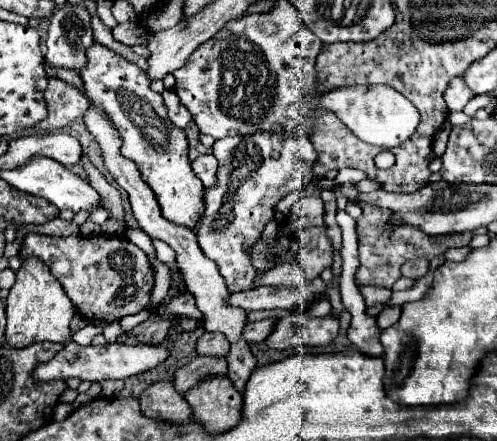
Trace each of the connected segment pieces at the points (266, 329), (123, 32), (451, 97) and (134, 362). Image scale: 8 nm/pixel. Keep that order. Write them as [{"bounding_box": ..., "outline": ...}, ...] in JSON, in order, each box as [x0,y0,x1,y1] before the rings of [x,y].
[{"bounding_box":[243,320,273,344],"outline":[[[261,320],[261,322],[251,322],[245,326],[243,330],[243,338],[247,344],[255,344],[255,342],[263,342],[273,330],[273,320]]]},{"bounding_box":[112,22,148,46],"outline":[[[129,22],[117,25],[112,29],[112,33],[116,40],[128,46],[143,45],[144,41],[148,42],[147,30]]]},{"bounding_box":[443,78,473,112],"outline":[[[453,78],[453,82],[449,82],[443,98],[447,102],[449,112],[461,112],[465,108],[465,104],[473,98],[473,92],[465,86],[463,78]]]},{"bounding_box":[33,342,169,382],"outline":[[[75,342],[65,344],[65,348],[53,356],[49,362],[37,364],[33,370],[33,380],[41,380],[41,382],[51,382],[51,380],[67,380],[67,378],[79,378],[79,380],[87,380],[87,382],[101,382],[101,380],[123,380],[135,374],[141,374],[145,370],[155,368],[157,364],[161,364],[165,358],[169,356],[169,352],[163,346],[121,346],[119,342],[109,344],[109,346],[79,346]]]}]

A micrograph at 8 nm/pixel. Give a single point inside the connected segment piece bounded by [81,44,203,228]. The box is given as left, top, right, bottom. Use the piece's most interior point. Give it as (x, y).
(121, 89)

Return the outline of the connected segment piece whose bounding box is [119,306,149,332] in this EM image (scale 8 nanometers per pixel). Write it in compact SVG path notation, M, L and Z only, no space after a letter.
M145 306L141 312L137 312L137 314L133 314L133 316L125 316L125 318L121 318L121 322L119 322L119 326L125 330L125 332L129 332L129 330L133 330L135 326L139 326L141 322L145 322L145 318L149 316L149 306Z

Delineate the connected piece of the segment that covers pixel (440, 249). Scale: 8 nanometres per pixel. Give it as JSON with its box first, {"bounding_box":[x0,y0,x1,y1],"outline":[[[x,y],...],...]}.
{"bounding_box":[355,206,473,288],"outline":[[[365,206],[363,216],[357,220],[359,260],[361,260],[361,264],[357,268],[355,278],[361,284],[391,288],[399,280],[399,276],[401,276],[399,270],[407,260],[413,260],[413,258],[419,258],[419,256],[425,256],[427,260],[433,260],[435,256],[441,256],[451,248],[467,246],[471,242],[471,238],[473,238],[471,232],[429,238],[429,236],[421,234],[417,228],[413,228],[413,226],[391,226],[389,216],[391,216],[389,210],[381,210],[381,208],[375,208],[375,206]]]}

